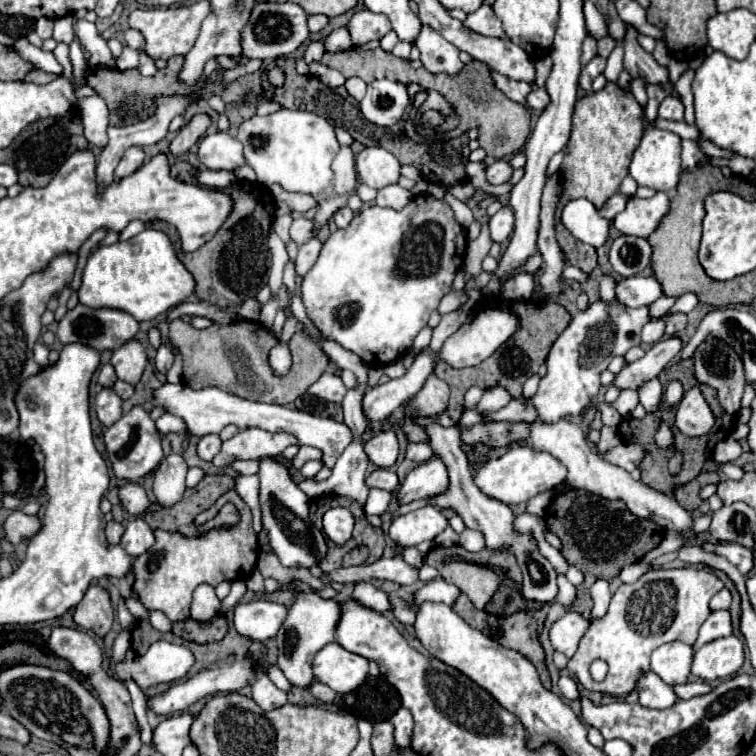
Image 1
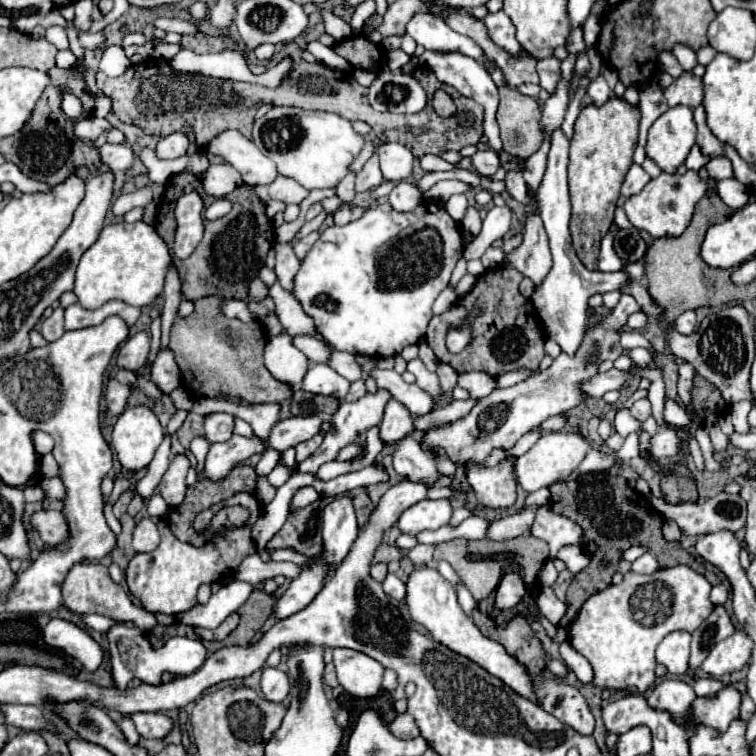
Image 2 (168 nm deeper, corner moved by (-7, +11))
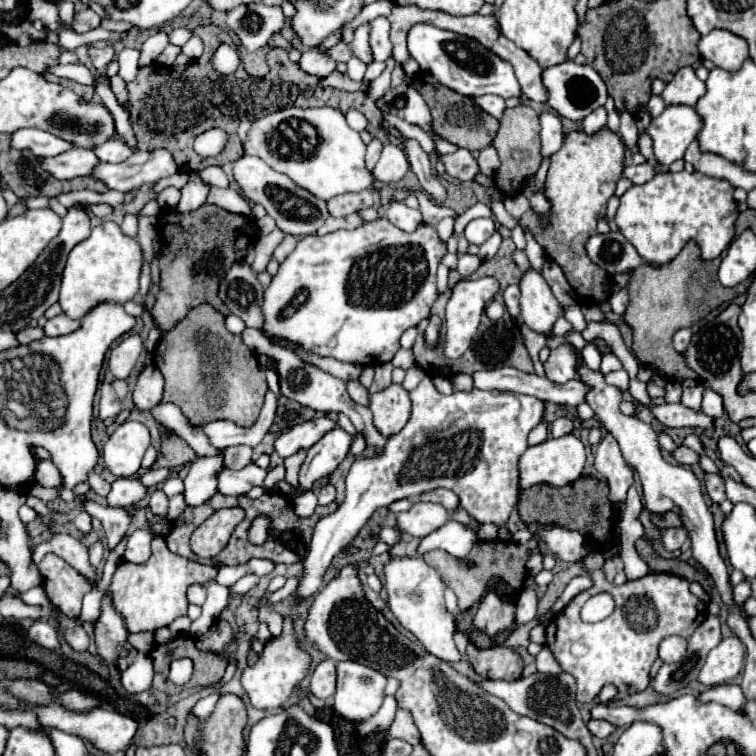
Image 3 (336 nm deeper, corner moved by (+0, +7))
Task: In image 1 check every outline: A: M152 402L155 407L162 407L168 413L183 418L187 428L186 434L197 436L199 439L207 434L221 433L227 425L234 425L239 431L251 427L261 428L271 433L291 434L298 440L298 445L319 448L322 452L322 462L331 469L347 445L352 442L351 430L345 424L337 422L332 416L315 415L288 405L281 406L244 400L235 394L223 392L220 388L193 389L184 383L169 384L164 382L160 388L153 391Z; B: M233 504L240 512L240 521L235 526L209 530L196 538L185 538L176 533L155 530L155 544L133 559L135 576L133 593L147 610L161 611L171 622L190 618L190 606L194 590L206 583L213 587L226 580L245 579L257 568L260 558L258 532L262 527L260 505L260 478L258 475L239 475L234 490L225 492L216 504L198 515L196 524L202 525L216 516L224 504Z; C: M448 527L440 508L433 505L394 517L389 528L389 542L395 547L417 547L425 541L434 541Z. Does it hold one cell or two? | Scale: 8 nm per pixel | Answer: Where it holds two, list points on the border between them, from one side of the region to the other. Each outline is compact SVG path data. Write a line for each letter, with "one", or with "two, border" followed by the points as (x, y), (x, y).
A: one
B: two, border (234, 490), (250, 510), (251, 522), (257, 532)
C: one

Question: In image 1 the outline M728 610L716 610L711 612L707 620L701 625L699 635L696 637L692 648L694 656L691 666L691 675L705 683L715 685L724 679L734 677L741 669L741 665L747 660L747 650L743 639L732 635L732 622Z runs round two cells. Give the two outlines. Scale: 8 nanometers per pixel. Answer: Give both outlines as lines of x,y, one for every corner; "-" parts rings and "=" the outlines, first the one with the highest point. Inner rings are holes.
728,610
711,612
707,620
701,625
699,635
696,637
694,644
692,644
694,651
699,650
705,644
711,643
712,640
732,635
732,622
729,613
=
736,635
712,640
694,651
691,675
705,683
715,685
724,679
734,677
747,660
743,639

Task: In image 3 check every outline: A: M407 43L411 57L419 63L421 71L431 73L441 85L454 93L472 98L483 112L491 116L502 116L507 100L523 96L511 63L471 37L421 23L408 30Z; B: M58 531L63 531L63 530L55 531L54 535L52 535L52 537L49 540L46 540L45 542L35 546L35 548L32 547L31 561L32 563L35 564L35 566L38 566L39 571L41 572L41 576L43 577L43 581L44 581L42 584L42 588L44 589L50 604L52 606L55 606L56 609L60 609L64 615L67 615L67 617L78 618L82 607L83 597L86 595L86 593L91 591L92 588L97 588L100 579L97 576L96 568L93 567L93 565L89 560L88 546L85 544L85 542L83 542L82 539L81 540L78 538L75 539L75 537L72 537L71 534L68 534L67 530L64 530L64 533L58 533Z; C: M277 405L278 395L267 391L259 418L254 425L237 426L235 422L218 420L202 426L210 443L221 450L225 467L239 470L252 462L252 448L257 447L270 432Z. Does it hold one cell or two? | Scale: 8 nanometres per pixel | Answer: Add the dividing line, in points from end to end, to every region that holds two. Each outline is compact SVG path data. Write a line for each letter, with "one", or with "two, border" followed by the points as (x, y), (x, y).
A: two, border (473, 99), (476, 96), (490, 93), (502, 96), (506, 100)
B: two, border (38, 565), (48, 552), (52, 552), (70, 564), (92, 587)
C: two, border (252, 447), (246, 444), (234, 444), (227, 446), (221, 451)

